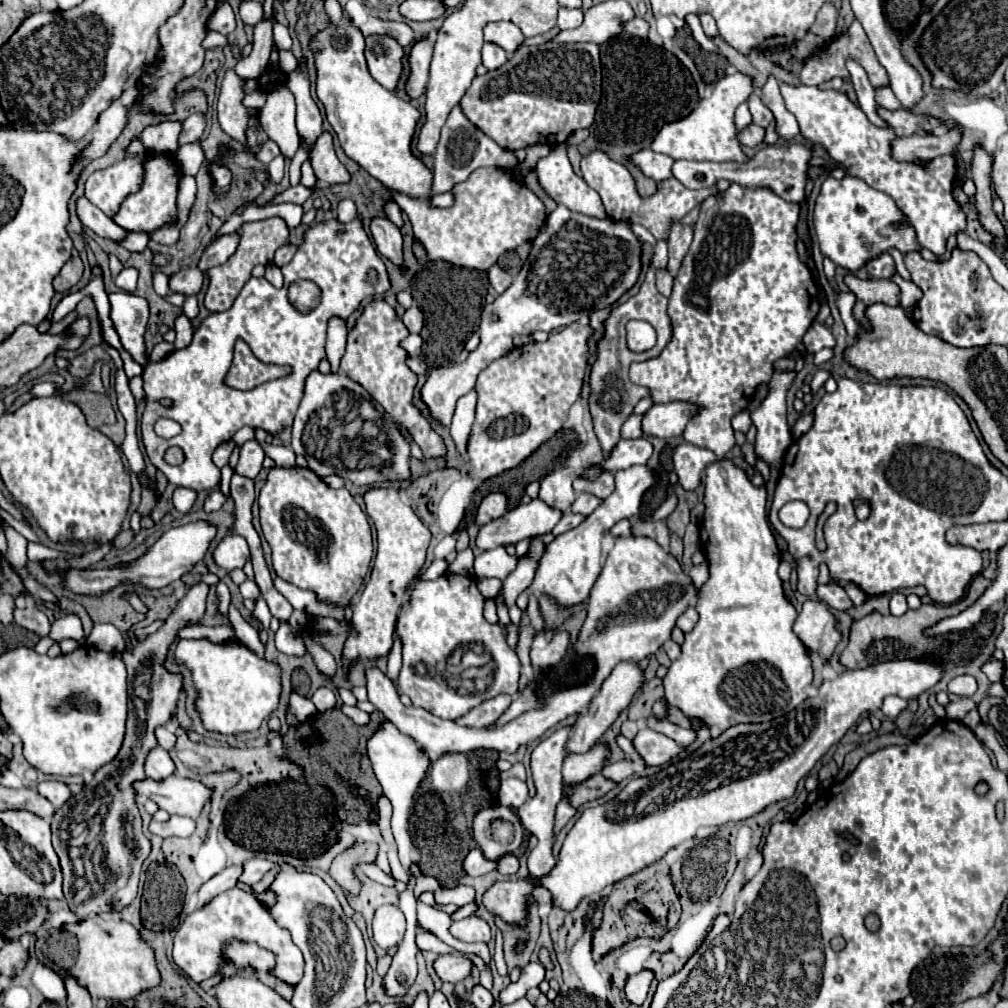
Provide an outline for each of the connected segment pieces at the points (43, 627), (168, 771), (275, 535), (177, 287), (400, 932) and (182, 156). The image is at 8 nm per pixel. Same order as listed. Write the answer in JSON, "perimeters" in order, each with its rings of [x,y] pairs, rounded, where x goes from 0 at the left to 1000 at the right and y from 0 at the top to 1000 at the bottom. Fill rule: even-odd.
{"perimeters":[[[[14,604],[14,616],[28,624],[28,626],[34,626],[36,630],[40,632],[46,632],[48,630],[48,624],[50,624],[50,618],[48,618],[48,612],[38,606],[38,604]]],[[[159,739],[155,743],[151,743],[151,747],[147,747],[145,757],[143,757],[143,765],[151,773],[163,773],[163,771],[171,769],[173,763],[175,763],[173,755],[169,753],[167,745],[161,743]]],[[[272,463],[266,469],[266,475],[256,491],[258,501],[258,519],[266,541],[270,543],[270,559],[276,572],[282,576],[313,588],[315,596],[347,602],[353,586],[357,584],[365,561],[369,555],[369,531],[363,509],[351,497],[343,483],[329,485],[325,483],[310,465],[300,463]]],[[[187,265],[187,267],[181,267],[179,271],[173,271],[167,279],[169,287],[175,289],[175,291],[181,291],[181,293],[194,293],[200,285],[200,279],[202,279],[202,273],[196,265]]],[[[393,898],[375,900],[369,912],[369,922],[371,922],[371,936],[375,939],[379,941],[393,939],[399,934],[403,922],[399,904]]],[[[198,140],[177,146],[177,162],[179,162],[179,168],[183,174],[194,174],[196,168],[200,166],[202,158],[204,158],[204,154],[202,154]]]]}

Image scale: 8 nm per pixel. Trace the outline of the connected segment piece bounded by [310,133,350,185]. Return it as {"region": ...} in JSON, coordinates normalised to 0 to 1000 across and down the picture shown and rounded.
{"region":[[[319,132],[315,136],[313,144],[308,150],[308,158],[310,158],[312,174],[315,178],[323,180],[325,184],[335,184],[335,182],[345,182],[347,180],[347,172],[343,170],[343,166],[335,160],[335,156],[331,152],[327,132]]]}

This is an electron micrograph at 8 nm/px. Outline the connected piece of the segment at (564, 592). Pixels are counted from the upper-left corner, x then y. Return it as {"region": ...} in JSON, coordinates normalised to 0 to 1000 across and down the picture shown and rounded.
{"region":[[[629,461],[625,465],[611,469],[611,485],[605,493],[601,493],[571,525],[565,525],[563,529],[554,531],[548,539],[540,543],[540,553],[536,553],[536,561],[532,564],[532,572],[528,580],[514,592],[512,600],[522,606],[524,592],[530,588],[538,588],[546,594],[550,594],[556,602],[565,604],[583,594],[583,588],[595,570],[597,564],[597,533],[615,517],[621,513],[627,513],[633,509],[637,491],[643,483],[649,479],[649,469],[643,467],[639,461]]]}

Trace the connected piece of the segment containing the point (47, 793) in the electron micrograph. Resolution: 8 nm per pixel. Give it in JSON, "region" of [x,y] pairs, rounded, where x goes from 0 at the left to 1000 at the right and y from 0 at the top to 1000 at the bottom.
{"region":[[[42,775],[38,779],[38,787],[44,789],[54,801],[62,801],[67,793],[69,793],[69,783],[65,777],[60,777],[60,775]]]}

